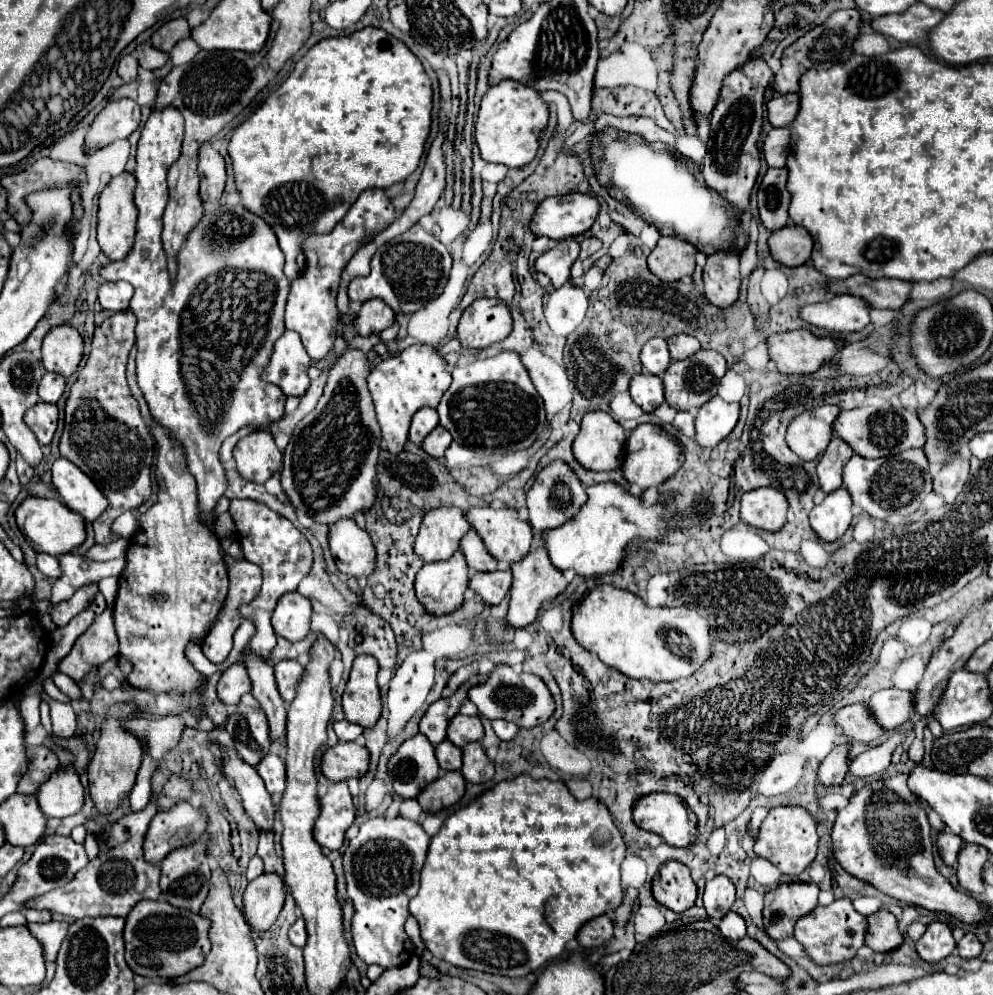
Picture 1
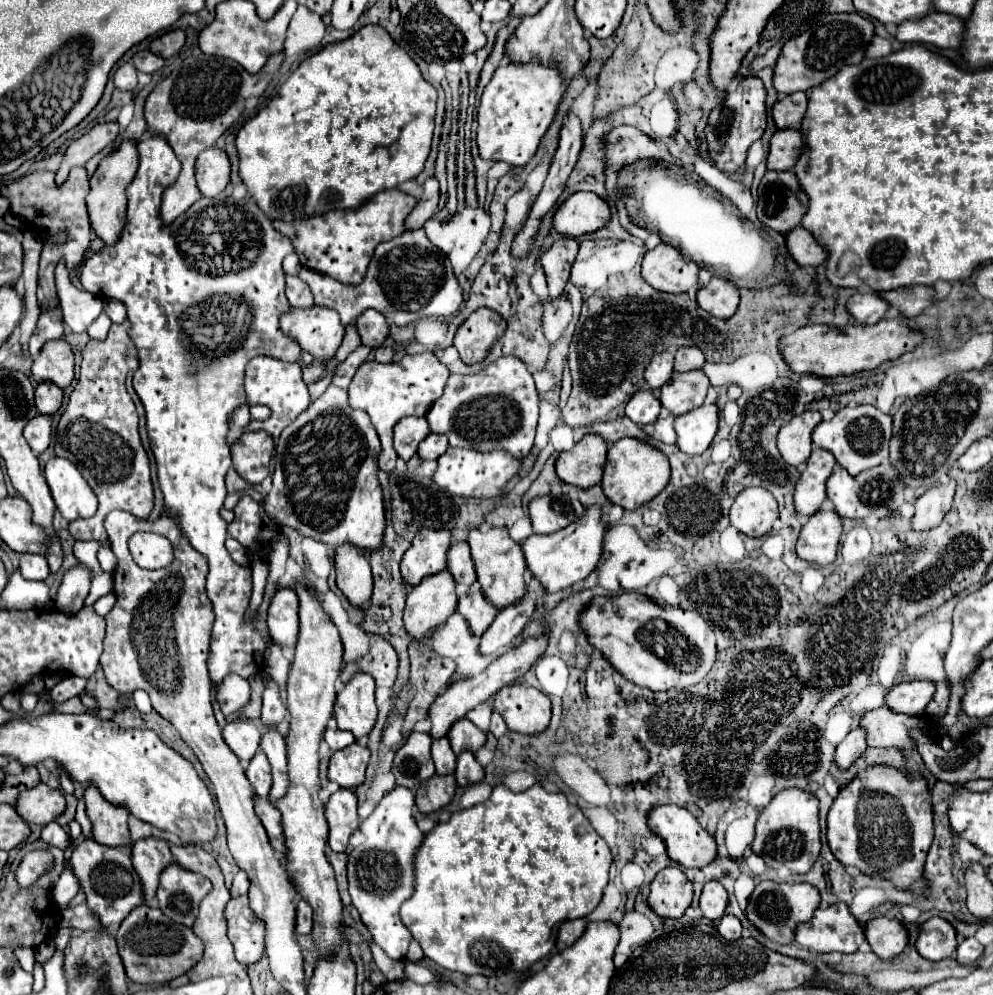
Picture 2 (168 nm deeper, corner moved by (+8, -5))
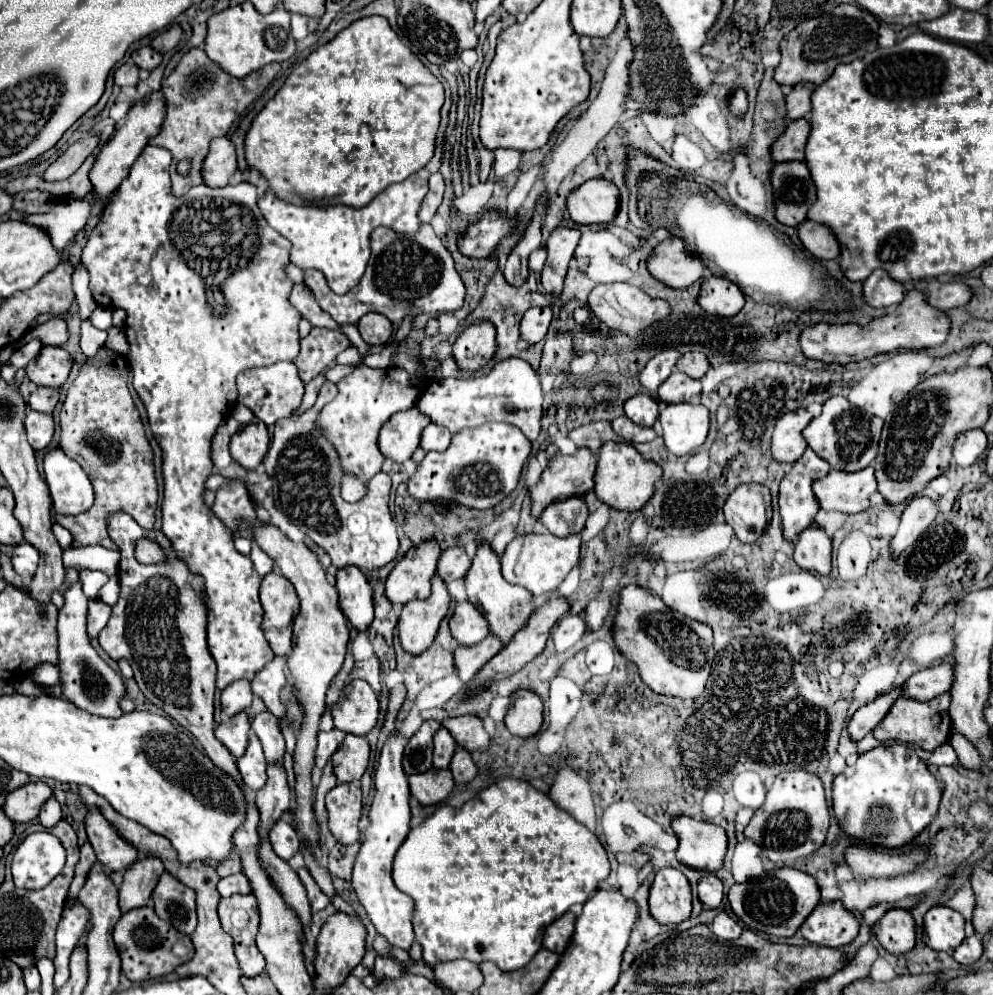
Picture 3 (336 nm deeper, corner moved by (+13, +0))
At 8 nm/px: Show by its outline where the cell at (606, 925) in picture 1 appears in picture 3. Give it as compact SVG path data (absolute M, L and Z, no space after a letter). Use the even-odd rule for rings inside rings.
M567 911L563 917L559 917L557 921L553 921L547 929L545 929L545 937L543 937L543 947L553 951L553 953L563 953L571 941L575 929L575 915L571 911Z

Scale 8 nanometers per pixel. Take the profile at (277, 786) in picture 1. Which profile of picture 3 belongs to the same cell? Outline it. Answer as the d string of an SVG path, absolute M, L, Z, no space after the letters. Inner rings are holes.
M255 735L249 737L249 747L245 751L243 757L237 759L237 767L241 771L241 777L243 777L243 783L253 789L253 791L259 791L265 781L267 781L267 761L265 761L265 755L263 755L263 749L259 745L259 739Z

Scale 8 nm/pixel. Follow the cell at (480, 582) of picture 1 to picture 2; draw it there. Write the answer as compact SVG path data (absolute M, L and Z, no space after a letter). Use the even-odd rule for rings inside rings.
M478 590L472 596L458 598L458 612L468 622L472 634L482 636L488 630L488 626L494 622L498 610L494 606L488 606L488 602L484 602L484 596Z

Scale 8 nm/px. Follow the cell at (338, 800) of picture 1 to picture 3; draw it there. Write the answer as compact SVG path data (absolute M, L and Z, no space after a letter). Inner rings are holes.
M337 783L327 793L327 811L329 811L329 831L341 845L351 845L359 839L359 817L361 817L361 789L355 783Z

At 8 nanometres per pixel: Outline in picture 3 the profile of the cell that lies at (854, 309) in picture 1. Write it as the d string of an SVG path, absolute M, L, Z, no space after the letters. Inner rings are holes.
M877 269L863 281L863 299L869 307L875 309L887 309L895 307L903 301L907 289L905 285L893 281L883 269Z

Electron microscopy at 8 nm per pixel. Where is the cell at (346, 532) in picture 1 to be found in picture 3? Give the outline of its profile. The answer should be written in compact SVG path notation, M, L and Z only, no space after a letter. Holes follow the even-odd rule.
M349 565L337 571L339 605L349 621L359 631L365 631L373 621L373 591L363 571Z

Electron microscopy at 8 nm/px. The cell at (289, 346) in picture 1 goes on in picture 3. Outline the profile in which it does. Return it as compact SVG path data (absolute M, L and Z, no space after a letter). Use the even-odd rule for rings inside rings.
M275 363L269 367L255 367L239 373L237 377L239 399L237 403L249 407L255 417L259 417L267 427L275 425L279 419L291 417L303 401L303 381L297 375L295 363Z

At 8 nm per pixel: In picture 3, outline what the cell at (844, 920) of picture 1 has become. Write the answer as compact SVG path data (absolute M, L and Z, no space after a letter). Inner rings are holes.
M841 901L819 903L801 925L803 937L813 945L845 947L859 933L859 921Z

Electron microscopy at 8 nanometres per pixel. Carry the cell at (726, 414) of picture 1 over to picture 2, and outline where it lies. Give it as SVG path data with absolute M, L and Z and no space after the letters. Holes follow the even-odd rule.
M702 404L688 414L682 414L674 420L676 428L676 446L684 454L702 454L718 430L718 408L714 404Z

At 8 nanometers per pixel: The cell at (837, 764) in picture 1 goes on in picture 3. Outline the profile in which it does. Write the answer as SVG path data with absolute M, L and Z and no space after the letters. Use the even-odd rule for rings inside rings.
M901 687L877 697L875 701L871 701L869 705L863 705L861 709L855 711L855 715L851 717L849 725L847 725L847 731L849 731L849 737L853 741L861 741L869 731L873 731L873 727L887 715L889 707L893 705L893 701L901 695Z

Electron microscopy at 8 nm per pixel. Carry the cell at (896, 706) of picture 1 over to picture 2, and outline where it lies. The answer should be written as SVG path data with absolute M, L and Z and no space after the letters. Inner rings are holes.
M902 682L886 694L886 704L902 714L924 714L934 692L934 682Z

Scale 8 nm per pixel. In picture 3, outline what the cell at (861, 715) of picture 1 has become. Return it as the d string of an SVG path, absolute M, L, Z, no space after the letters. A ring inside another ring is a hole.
M943 693L927 703L921 701L911 701L907 697L899 697L895 705L891 705L887 717L873 729L873 735L879 743L887 741L901 741L907 745L921 747L925 751L933 751L939 745L943 745L949 739L951 733L951 719L949 719L949 693Z

